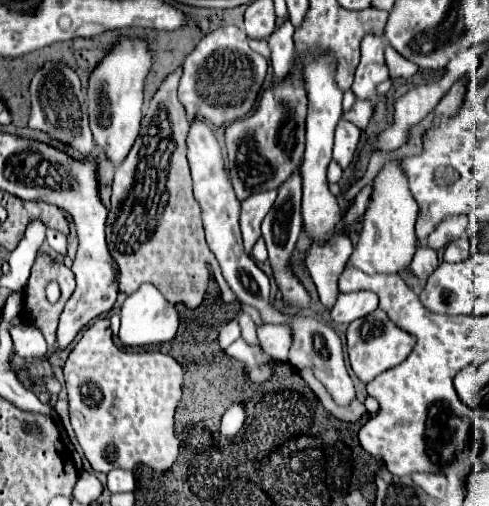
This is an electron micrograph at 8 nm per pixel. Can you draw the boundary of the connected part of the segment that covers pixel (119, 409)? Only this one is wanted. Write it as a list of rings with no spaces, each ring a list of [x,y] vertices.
[[[107,318],[93,320],[83,332],[77,346],[69,352],[65,362],[65,386],[69,394],[69,414],[77,440],[91,462],[95,472],[111,472],[113,468],[133,470],[137,464],[145,464],[153,470],[169,470],[179,456],[181,444],[175,436],[173,416],[181,400],[183,368],[167,354],[161,352],[123,352],[111,340],[111,328]]]

